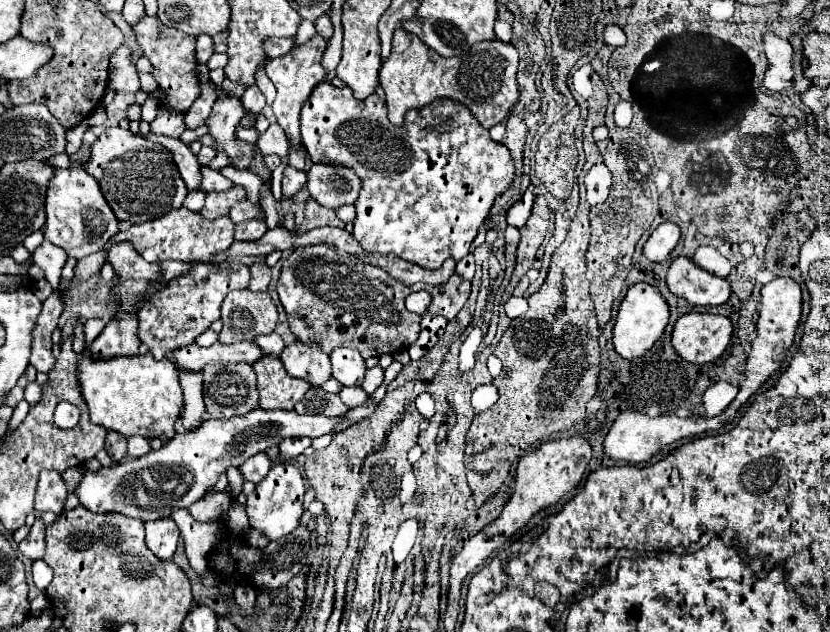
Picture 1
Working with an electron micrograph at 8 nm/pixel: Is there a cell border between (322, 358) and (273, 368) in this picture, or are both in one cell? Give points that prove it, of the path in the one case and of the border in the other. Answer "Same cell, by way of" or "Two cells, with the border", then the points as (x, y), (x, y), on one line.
Two cells, with the border (279, 356), (279, 359), (283, 362), (286, 372), (289, 375), (291, 375), (291, 377), (304, 379), (305, 381), (308, 381), (311, 384), (311, 387)

